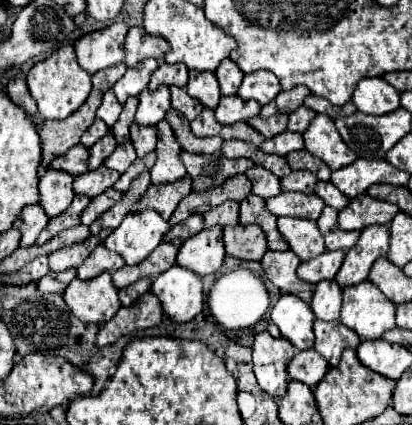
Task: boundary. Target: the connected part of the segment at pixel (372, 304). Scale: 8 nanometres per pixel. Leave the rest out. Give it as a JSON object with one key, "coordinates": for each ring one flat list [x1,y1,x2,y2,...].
{"coordinates":[[371,281,343,287,341,323,361,339,381,339,385,331,395,327,395,303]]}

